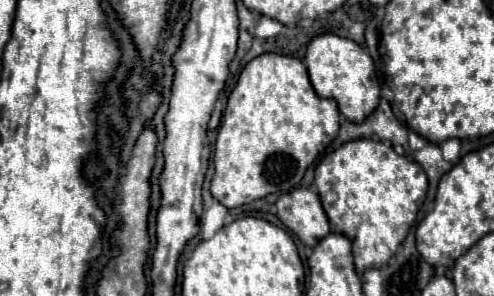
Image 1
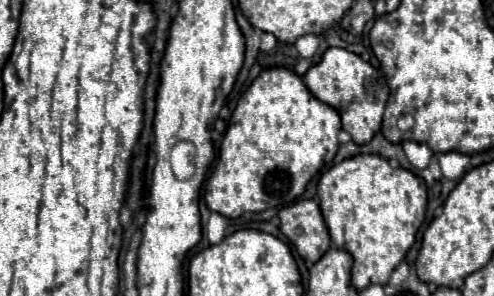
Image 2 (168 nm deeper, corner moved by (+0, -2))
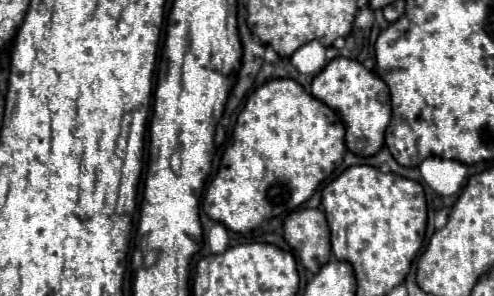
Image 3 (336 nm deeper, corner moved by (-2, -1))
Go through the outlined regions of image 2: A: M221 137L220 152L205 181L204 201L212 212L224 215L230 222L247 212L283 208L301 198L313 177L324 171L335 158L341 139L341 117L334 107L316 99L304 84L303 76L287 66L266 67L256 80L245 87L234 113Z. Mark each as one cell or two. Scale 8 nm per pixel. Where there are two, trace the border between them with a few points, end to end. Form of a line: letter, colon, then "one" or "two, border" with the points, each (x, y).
A: one

